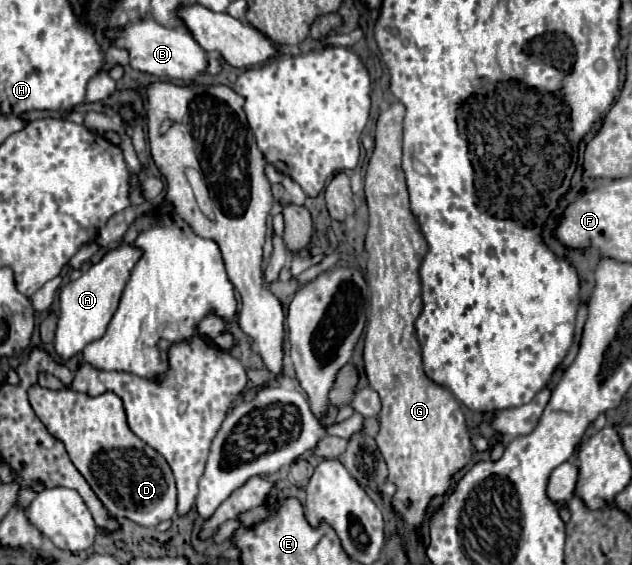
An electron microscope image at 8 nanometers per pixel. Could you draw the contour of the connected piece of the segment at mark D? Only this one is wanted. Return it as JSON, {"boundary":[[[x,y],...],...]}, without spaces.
{"boundary":[[[33,385],[29,403],[47,431],[65,445],[73,465],[113,517],[127,517],[139,525],[155,527],[175,515],[177,489],[173,473],[165,457],[129,429],[123,401],[115,393],[105,391],[91,397],[73,389],[53,391]]]}

